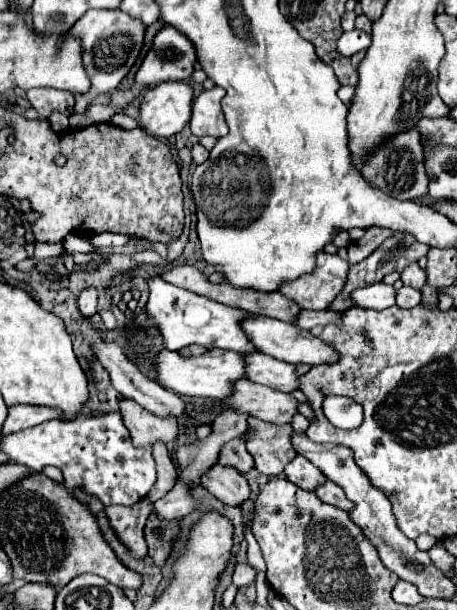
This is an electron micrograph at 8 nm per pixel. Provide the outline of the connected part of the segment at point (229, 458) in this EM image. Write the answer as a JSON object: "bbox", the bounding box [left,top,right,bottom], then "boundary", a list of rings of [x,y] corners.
{"bbox":[218,438,254,474],"boundary":[[[236,438],[236,440],[228,442],[226,448],[228,450],[226,452],[220,452],[220,456],[218,456],[220,466],[230,466],[230,468],[238,470],[240,474],[246,474],[246,472],[250,472],[254,468],[254,460],[248,454],[246,444],[244,444],[242,438]]]}

